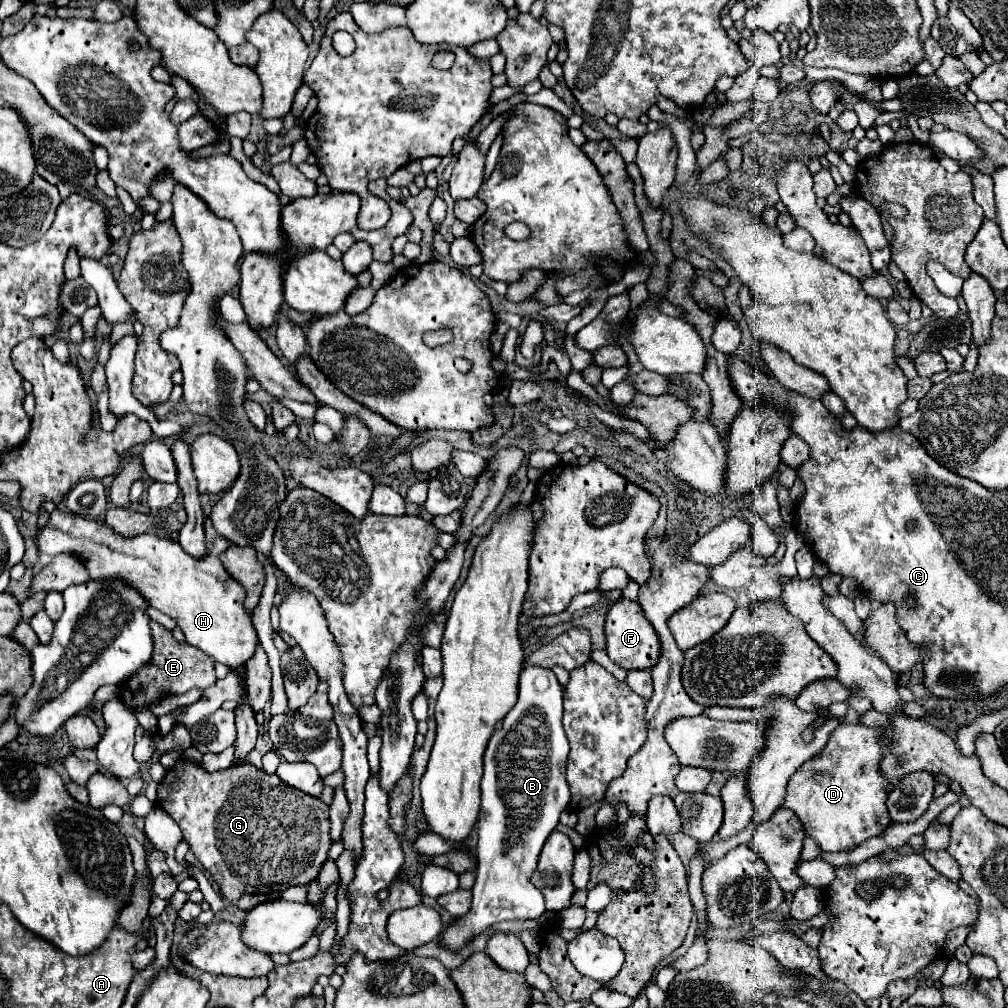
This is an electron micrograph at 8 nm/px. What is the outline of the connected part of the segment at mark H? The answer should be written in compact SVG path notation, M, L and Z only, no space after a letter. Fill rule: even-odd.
M56 508L50 512L46 528L36 530L34 542L42 554L76 554L84 562L90 580L122 580L152 608L176 620L178 628L186 636L186 642L200 648L216 662L234 668L246 664L246 660L254 654L258 636L248 612L242 606L244 588L228 576L218 560L218 556L230 546L230 542L222 536L214 540L208 556L196 560L188 556L176 540L158 538L152 532L138 534L134 538L118 536L118 532L104 522L86 520Z

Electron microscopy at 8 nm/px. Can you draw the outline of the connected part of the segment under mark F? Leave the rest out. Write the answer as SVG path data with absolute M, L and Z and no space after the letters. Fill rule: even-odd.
M622 598L616 604L612 604L606 614L604 634L606 634L606 652L618 666L626 670L648 670L652 668L652 664L656 664L660 642L656 638L654 628L642 616L642 608L638 602L630 602Z

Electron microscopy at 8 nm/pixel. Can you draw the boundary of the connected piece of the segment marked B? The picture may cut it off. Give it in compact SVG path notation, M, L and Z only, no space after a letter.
M528 666L520 672L518 702L502 720L502 728L496 730L484 752L484 774L482 774L482 802L476 822L478 844L476 844L476 882L472 888L472 908L466 916L458 918L442 934L444 946L456 950L468 944L476 934L486 930L494 922L502 920L538 920L546 908L544 898L530 884L530 874L536 868L538 852L546 842L546 836L556 828L562 810L570 802L570 790L566 784L566 758L568 740L562 728L562 686L552 670Z

